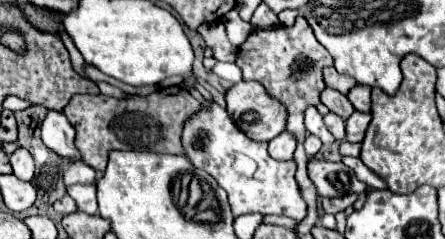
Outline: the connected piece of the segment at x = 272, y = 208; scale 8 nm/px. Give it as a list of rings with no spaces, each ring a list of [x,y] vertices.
[[[210,103],[208,109],[202,107],[198,115],[186,121],[182,133],[182,145],[186,157],[198,167],[212,175],[218,185],[228,193],[234,217],[246,213],[262,215],[288,215],[302,221],[306,217],[306,201],[300,195],[300,187],[294,179],[294,161],[276,161],[268,155],[268,143],[256,143],[248,139],[230,119],[224,107]]]

